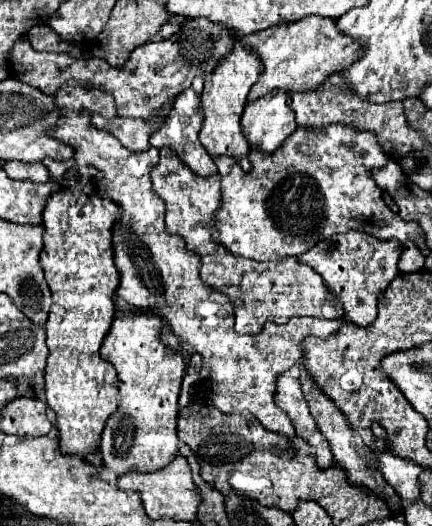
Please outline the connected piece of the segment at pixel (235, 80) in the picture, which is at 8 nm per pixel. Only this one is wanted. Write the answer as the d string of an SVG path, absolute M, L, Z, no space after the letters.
M236 41L234 53L222 59L222 65L218 65L218 69L212 73L212 79L204 83L204 91L200 95L202 113L204 113L204 121L200 129L200 143L206 147L206 151L212 157L218 157L218 155L234 157L246 173L252 169L252 165L248 161L250 149L246 149L246 141L242 141L240 117L246 105L246 93L250 91L250 85L258 79L258 69L262 69L262 65L258 65L258 57L250 57L250 53L242 49L240 41Z

